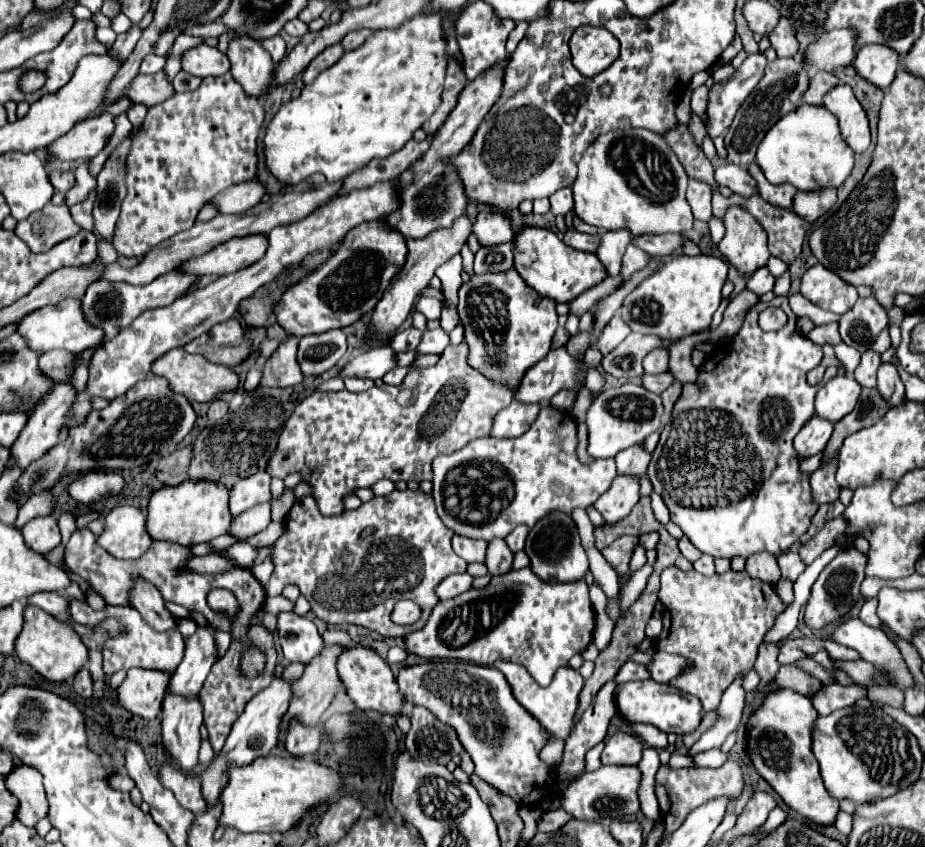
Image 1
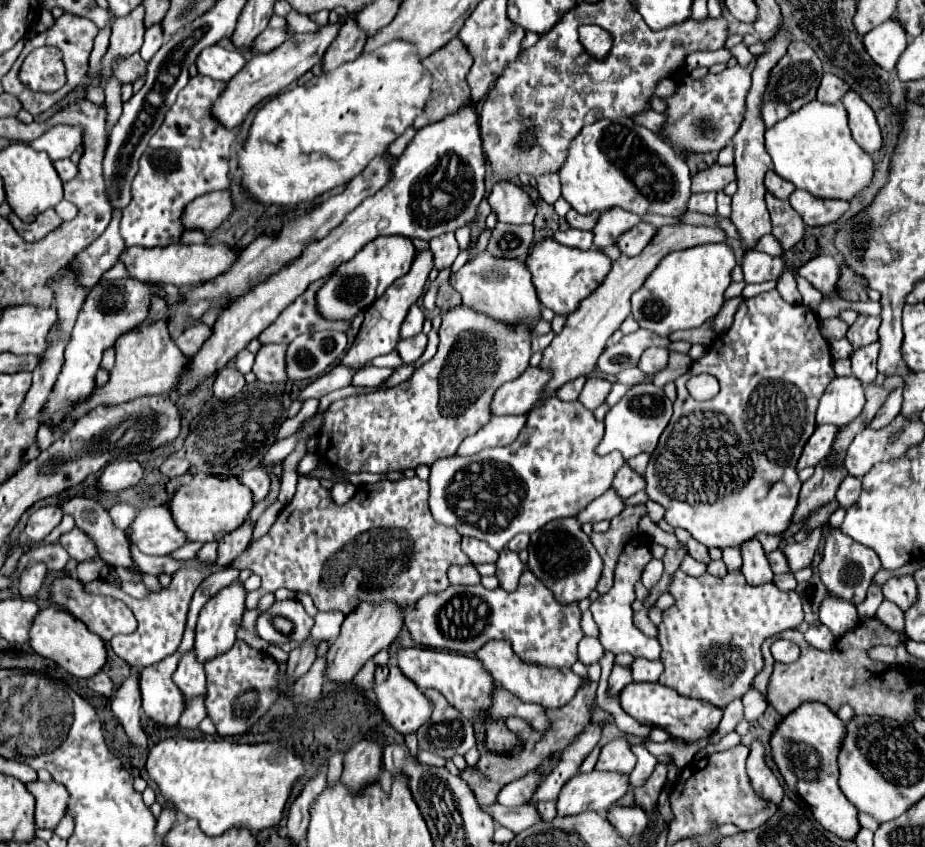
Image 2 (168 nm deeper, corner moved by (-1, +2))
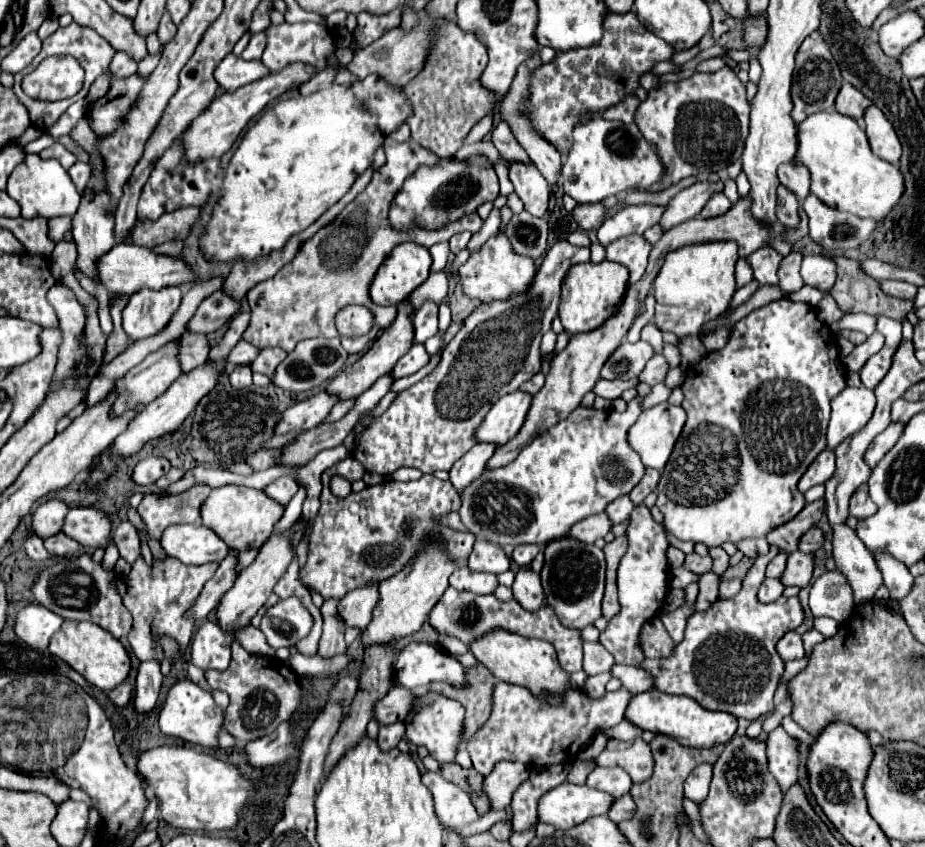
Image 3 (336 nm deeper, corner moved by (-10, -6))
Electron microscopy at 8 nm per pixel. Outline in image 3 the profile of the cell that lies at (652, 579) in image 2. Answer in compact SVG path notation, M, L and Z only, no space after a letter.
M684 566L672 570L672 580L670 580L670 586L672 588L686 588L688 584L692 582L698 582L700 580L700 574L694 574L690 570L686 570Z

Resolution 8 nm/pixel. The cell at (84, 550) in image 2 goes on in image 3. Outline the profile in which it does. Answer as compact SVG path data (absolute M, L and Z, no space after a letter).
M58 532L58 534L50 536L50 538L46 538L44 544L46 544L46 550L50 554L56 554L56 556L70 556L70 554L76 554L80 550L80 544L74 542L64 532Z

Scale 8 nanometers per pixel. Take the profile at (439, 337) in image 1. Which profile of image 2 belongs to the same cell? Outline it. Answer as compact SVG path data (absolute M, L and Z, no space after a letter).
M421 332L421 334L413 336L411 340L401 340L397 344L397 352L405 364L411 364L421 358L421 354L425 352L425 346L427 346L427 334Z

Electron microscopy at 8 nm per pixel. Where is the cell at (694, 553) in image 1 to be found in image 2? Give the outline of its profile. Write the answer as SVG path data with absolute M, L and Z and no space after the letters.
M689 538L687 548L689 548L689 556L693 556L693 558L695 558L695 560L699 560L699 562L709 564L709 550L707 550L703 544L699 544L697 540Z

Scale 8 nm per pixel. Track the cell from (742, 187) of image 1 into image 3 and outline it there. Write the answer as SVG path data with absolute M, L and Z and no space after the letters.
M708 180L706 182L696 182L690 188L684 188L682 192L678 192L670 200L670 204L668 204L668 208L666 208L666 212L664 212L662 220L660 220L662 230L666 232L676 224L682 224L682 222L686 222L690 218L696 218L698 212L708 202L708 198L714 192L722 192L722 190L724 190L722 182L708 182Z

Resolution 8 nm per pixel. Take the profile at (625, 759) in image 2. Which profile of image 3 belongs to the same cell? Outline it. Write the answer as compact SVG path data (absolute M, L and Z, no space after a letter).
M598 766L596 770L590 772L586 786L602 790L610 796L622 796L622 794L630 792L632 780L626 774L626 770L622 770L622 768L600 768Z

